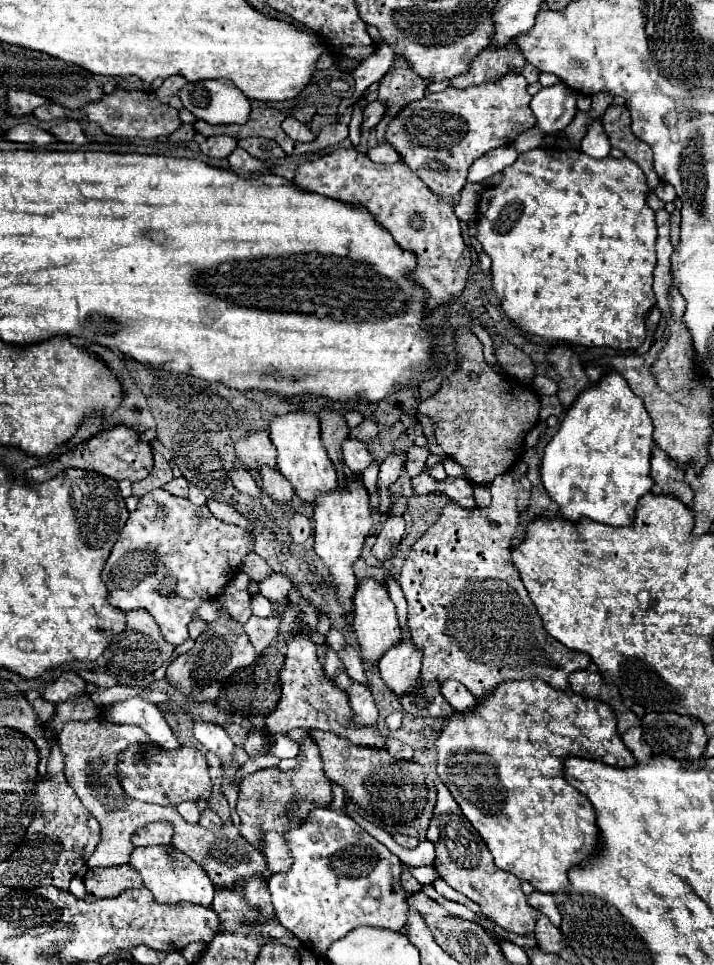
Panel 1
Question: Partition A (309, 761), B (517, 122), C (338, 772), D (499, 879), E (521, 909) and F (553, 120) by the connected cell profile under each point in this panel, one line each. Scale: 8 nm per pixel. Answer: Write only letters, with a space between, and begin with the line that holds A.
A
B
C
D E
F

